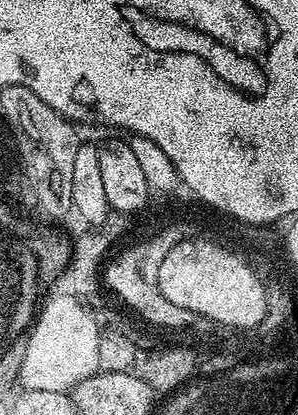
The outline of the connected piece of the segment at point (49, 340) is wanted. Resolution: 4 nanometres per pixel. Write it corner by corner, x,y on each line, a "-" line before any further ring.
67,306
61,310
53,308
46,312
39,323
39,329
31,339
23,367
29,389
68,392
84,378
96,376
101,364
99,331
100,326
96,318
88,310

